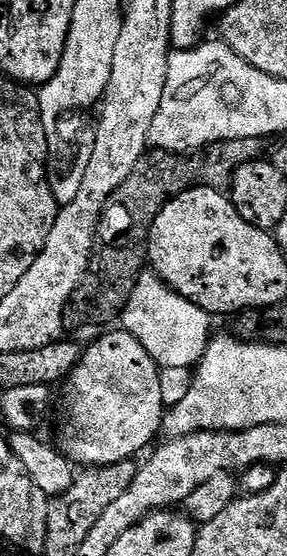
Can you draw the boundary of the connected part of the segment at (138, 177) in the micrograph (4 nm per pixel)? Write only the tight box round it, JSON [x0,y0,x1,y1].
[63,137,264,332]

